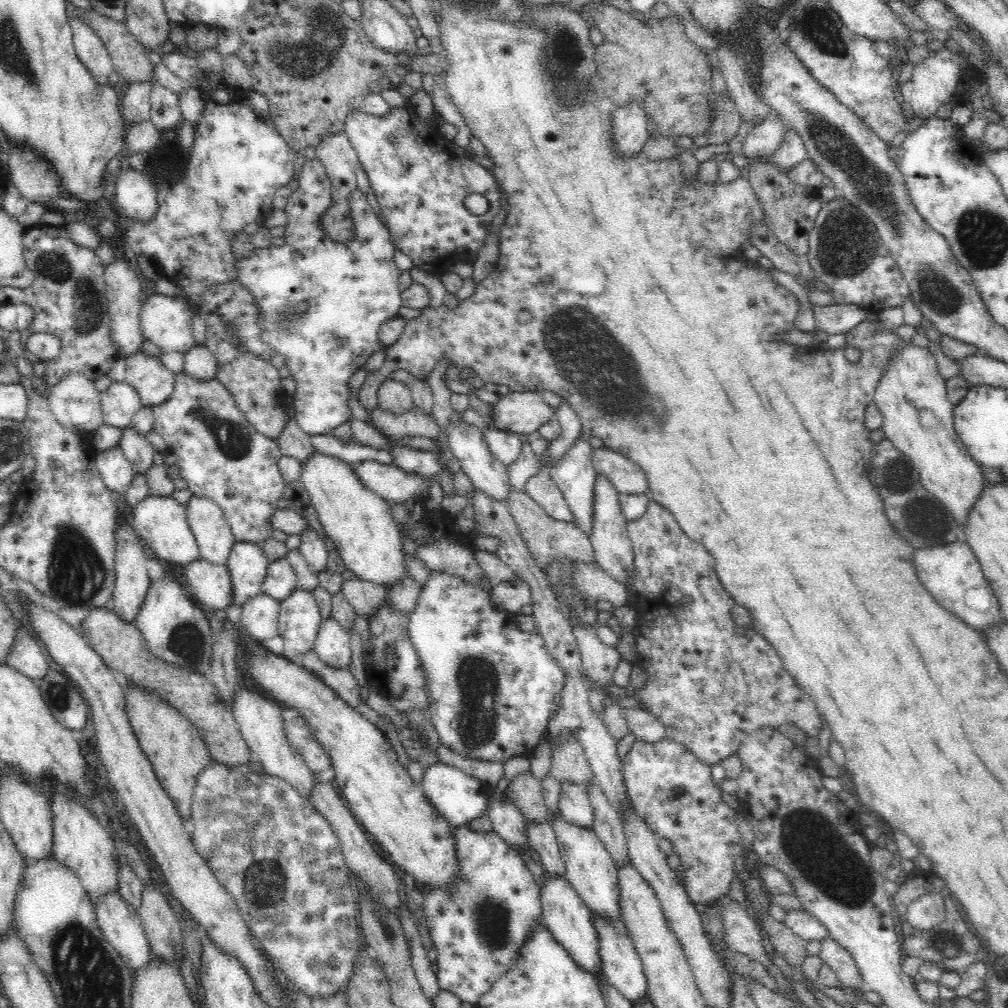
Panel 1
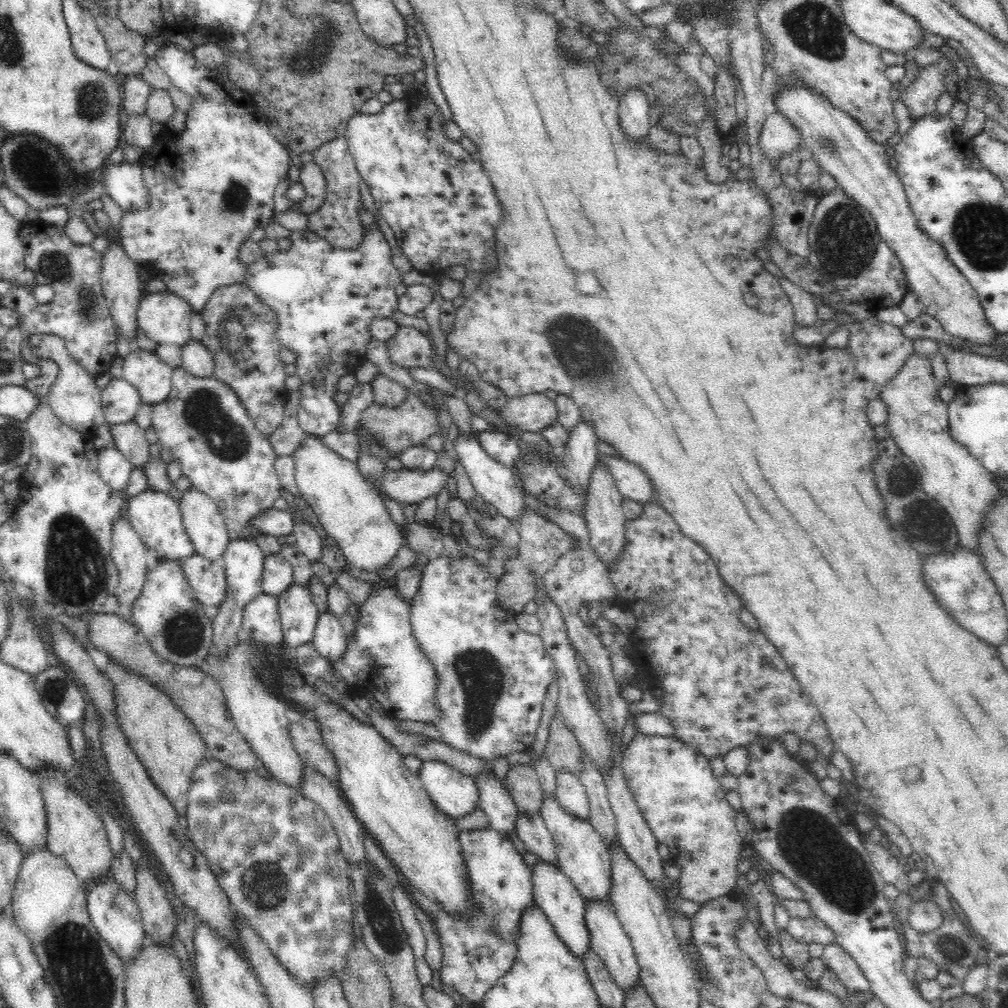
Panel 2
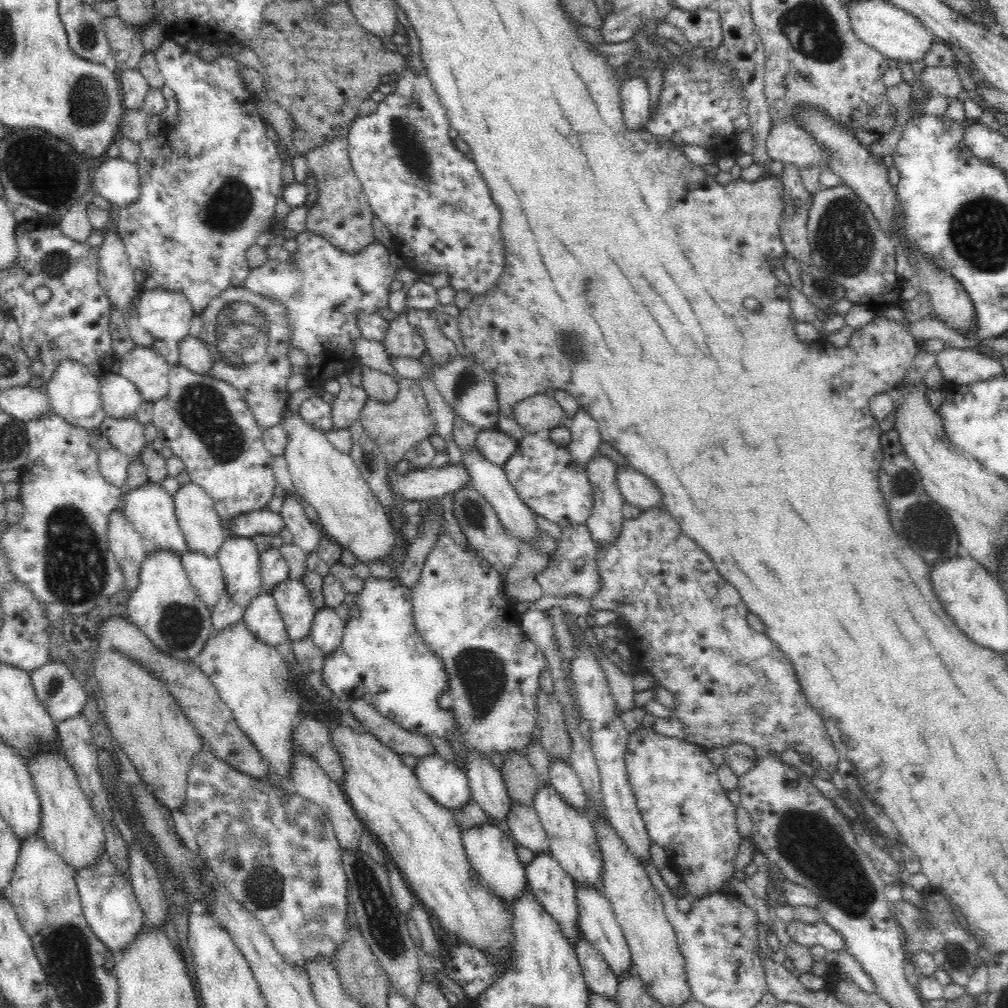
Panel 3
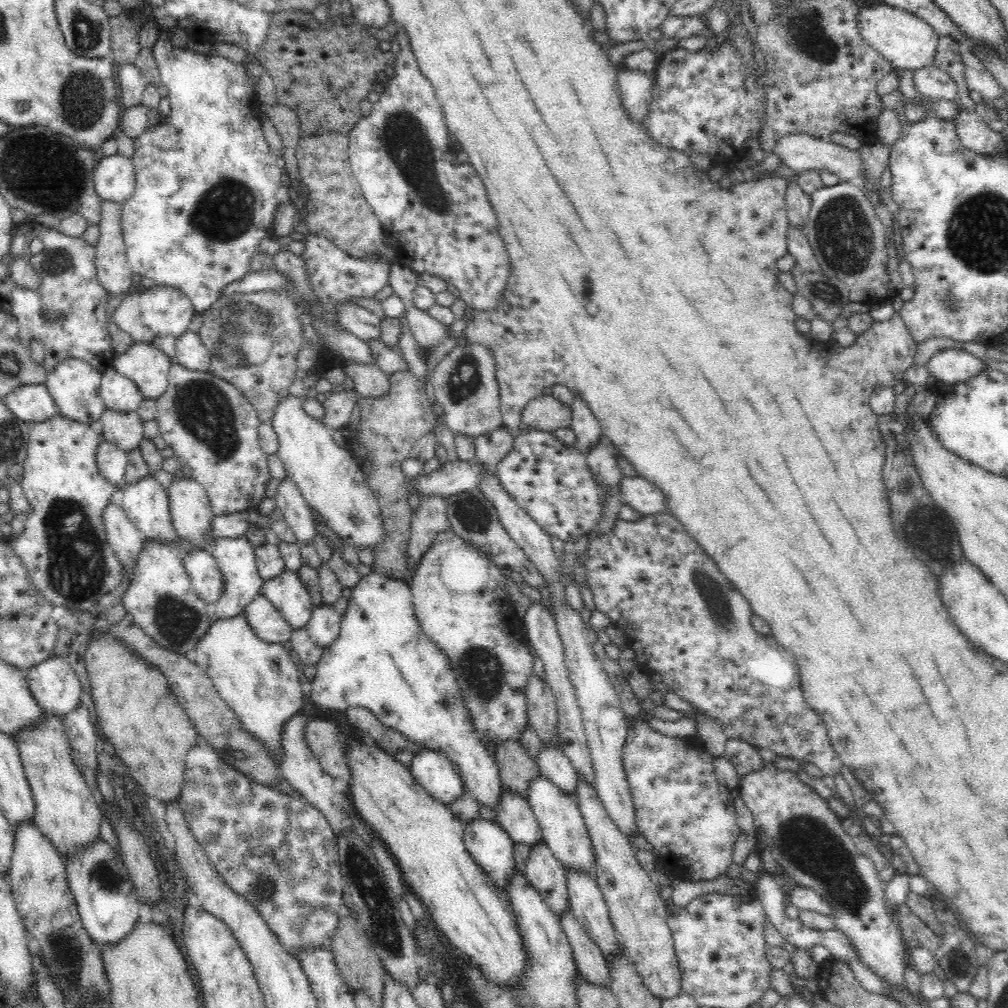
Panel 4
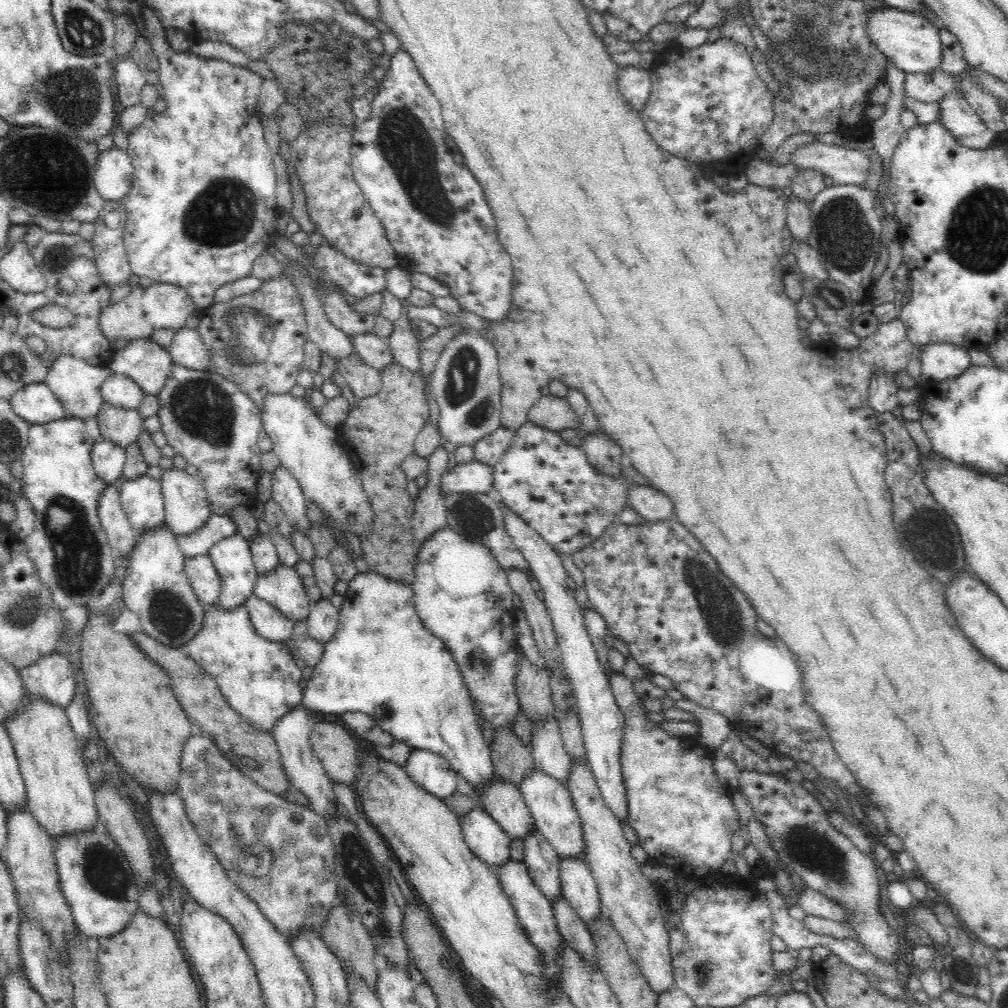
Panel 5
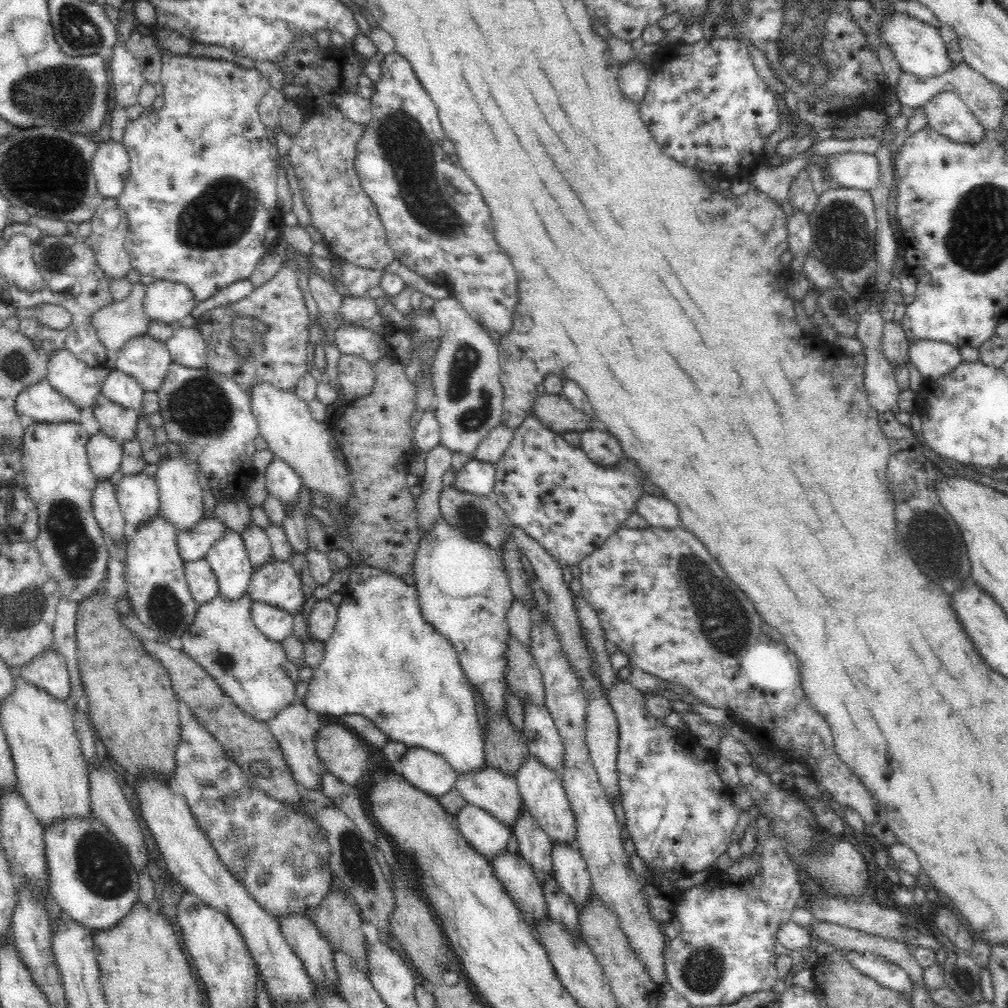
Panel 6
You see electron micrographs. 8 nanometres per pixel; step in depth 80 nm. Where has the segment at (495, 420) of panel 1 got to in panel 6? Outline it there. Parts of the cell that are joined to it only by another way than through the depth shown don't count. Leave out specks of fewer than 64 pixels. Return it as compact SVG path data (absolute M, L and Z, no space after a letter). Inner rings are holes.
M544 393L533 404L534 413L549 430L556 433L602 428L601 423L576 409L562 394Z

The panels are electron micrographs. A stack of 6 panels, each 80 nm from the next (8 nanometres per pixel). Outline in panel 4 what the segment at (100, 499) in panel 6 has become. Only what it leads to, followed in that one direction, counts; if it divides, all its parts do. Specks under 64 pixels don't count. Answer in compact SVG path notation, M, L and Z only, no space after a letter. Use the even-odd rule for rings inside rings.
M109 500L108 504L104 506L102 520L107 533L107 542L114 550L117 559L125 566L126 570L132 571L136 564L136 556L143 548L145 537L131 523L121 505Z

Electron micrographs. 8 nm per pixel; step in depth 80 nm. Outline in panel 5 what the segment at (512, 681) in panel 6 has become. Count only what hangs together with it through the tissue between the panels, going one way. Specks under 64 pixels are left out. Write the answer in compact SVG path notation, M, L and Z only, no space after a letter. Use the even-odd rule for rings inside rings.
M516 646L516 696L519 706L531 722L554 717L554 705L550 696L549 674L531 660Z

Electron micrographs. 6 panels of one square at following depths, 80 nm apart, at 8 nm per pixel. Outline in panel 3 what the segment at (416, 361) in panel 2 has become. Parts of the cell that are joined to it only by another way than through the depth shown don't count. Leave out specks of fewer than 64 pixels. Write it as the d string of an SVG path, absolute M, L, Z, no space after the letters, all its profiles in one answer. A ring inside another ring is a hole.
M402 311L388 320L388 330L381 342L392 356L409 356L418 360L425 350L424 343L407 323L406 315L407 313Z

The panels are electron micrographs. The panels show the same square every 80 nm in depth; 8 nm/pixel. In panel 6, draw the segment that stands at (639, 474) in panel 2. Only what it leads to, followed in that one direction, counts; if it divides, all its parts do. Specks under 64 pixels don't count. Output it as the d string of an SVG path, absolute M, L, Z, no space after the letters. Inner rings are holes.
M644 493L637 502L636 511L648 521L652 528L676 530L676 527L683 527L678 507L665 497L656 497Z

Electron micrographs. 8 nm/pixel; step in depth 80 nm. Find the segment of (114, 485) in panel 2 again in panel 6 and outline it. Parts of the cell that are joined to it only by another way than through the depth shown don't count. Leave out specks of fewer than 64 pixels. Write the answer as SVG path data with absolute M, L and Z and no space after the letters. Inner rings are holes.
M99 431L89 439L86 454L90 469L98 481L114 480L119 474L122 446L114 438Z

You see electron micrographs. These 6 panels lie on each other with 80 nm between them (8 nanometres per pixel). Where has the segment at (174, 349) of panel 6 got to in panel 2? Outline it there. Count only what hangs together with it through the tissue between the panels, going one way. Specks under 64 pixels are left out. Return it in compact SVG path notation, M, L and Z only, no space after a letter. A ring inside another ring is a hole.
M191 338L181 347L180 366L200 378L212 377L214 357L201 341Z

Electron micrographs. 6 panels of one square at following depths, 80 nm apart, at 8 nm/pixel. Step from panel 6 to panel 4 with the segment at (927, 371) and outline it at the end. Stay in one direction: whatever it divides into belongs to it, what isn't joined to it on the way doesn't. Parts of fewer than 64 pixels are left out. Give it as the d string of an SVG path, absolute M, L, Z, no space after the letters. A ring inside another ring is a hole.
M939 349L926 362L929 376L946 384L958 384L974 374L986 370L986 365L978 357L965 349Z

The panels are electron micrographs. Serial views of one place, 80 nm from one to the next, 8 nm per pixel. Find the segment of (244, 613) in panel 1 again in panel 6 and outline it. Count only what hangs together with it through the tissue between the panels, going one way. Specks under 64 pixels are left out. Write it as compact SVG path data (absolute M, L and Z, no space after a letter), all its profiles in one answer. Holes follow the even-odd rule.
M253 601L251 615L258 630L274 642L282 642L293 633L293 614L287 610Z

